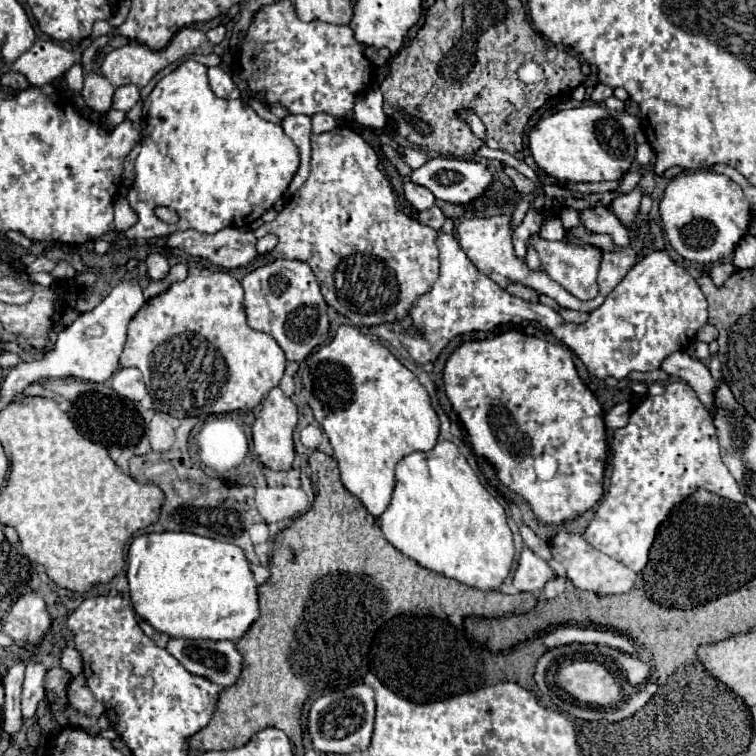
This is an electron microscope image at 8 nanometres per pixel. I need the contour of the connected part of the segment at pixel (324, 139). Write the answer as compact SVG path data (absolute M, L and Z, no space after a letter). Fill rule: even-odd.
M338 128L324 134L312 134L310 140L312 160L308 180L272 222L266 222L256 230L256 238L276 234L280 242L272 250L272 256L306 262L324 286L332 286L332 292L322 292L326 304L346 316L354 326L370 328L380 322L404 320L412 302L426 294L438 278L440 262L434 244L438 232L396 210L390 180L378 170L376 152L356 132L350 128Z

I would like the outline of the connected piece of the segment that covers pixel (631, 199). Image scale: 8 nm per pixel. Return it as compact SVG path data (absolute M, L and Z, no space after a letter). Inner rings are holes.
M636 186L630 194L626 196L620 196L612 202L612 212L618 216L618 220L624 224L624 226L630 226L636 212L638 212L638 206L640 206L640 198L642 198L642 188Z

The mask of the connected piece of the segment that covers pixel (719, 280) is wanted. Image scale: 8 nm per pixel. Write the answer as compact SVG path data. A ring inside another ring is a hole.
M716 264L716 266L712 268L710 276L712 276L712 280L716 282L716 286L722 286L724 280L726 280L734 270L736 270L736 268L734 268L732 264Z

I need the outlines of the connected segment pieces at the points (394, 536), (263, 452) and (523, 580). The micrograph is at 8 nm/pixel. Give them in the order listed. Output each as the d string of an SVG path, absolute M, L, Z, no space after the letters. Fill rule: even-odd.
M440 440L426 454L408 454L396 464L396 486L392 492L392 500L386 512L378 518L378 522L384 538L404 556L416 560L428 570L454 578L466 586L480 590L498 590L498 586L512 570L514 542L512 532L506 526L506 512L496 502L496 498L492 498L488 490L480 484L478 476L474 474L458 446L448 440Z
M274 388L268 398L262 402L262 410L252 424L252 444L254 444L254 454L260 458L260 462L272 470L290 470L292 460L294 460L294 442L292 442L292 432L298 422L298 408L296 404L280 390Z
M524 548L512 578L514 588L524 592L538 592L550 578L554 578L554 570L548 566L548 562L538 558L530 548Z

